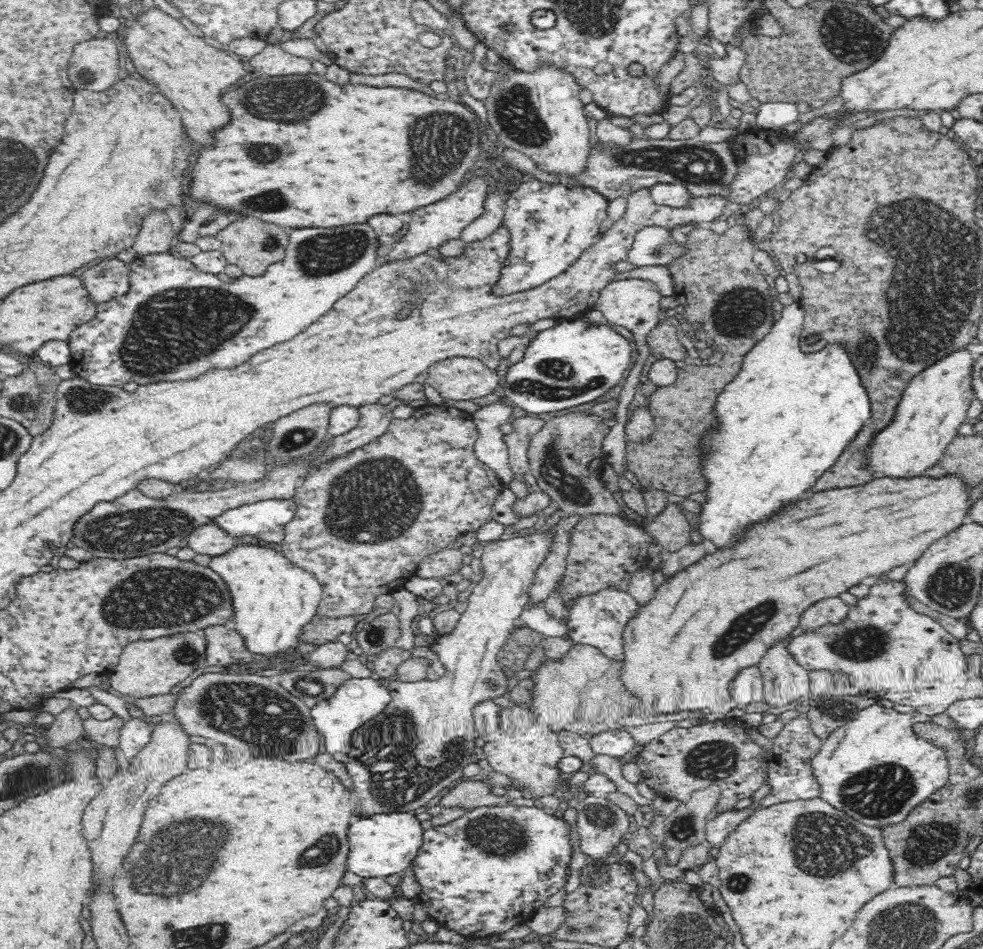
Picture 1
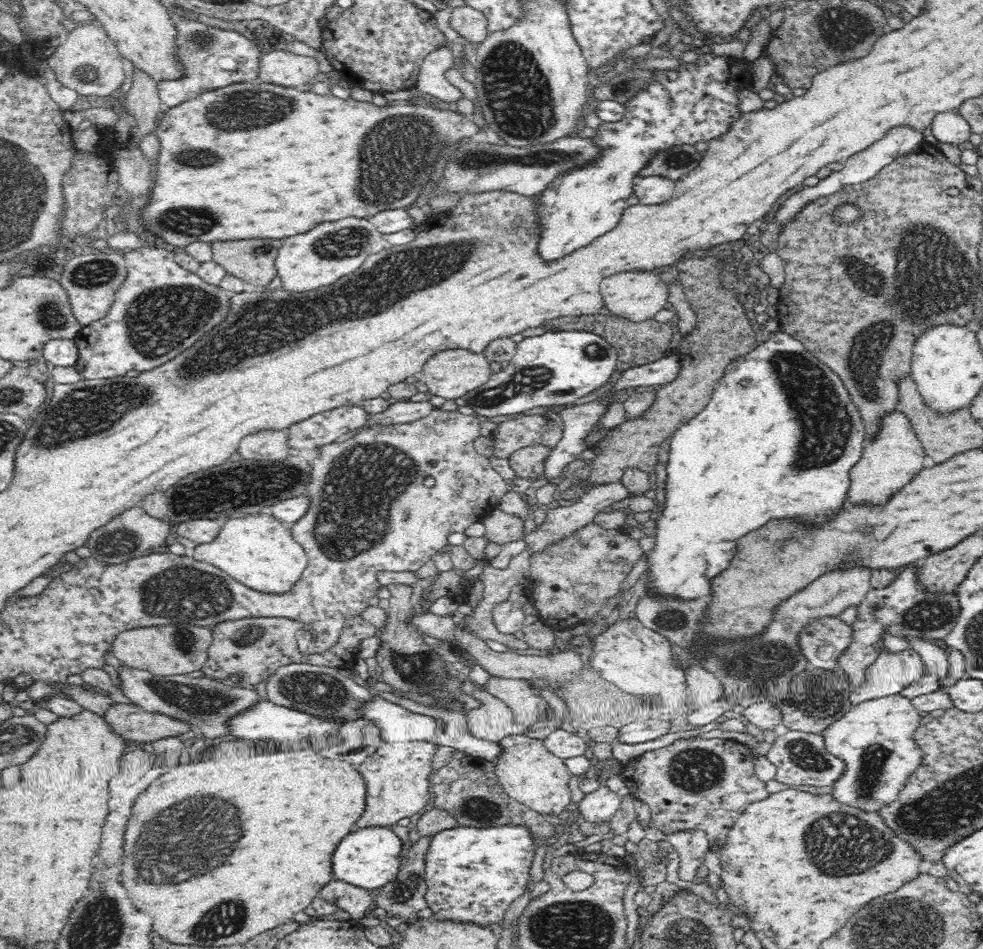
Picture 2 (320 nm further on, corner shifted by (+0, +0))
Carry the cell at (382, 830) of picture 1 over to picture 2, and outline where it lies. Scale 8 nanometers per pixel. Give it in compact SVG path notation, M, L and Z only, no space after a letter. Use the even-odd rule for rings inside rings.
M391 826L356 827L338 846L332 862L333 878L371 891L392 882L402 864L402 839Z

